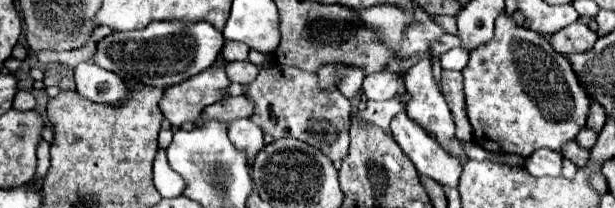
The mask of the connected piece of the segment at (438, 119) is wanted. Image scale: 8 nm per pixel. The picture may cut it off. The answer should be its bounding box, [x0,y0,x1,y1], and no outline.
[404,58,468,162]

